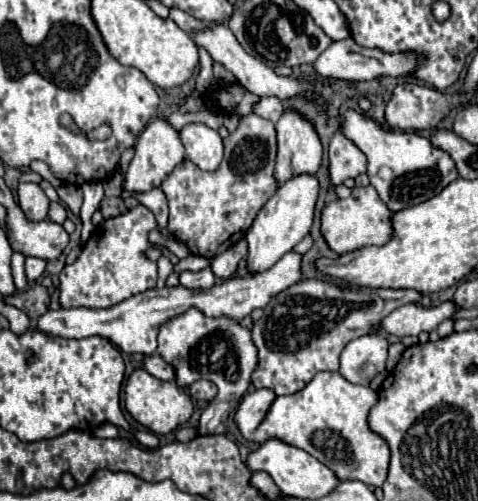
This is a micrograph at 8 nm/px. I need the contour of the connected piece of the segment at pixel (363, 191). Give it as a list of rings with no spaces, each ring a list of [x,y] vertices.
[[[355,187],[347,199],[337,199],[329,203],[321,213],[321,233],[329,247],[337,253],[351,253],[367,245],[385,245],[393,239],[393,213],[385,203],[381,203],[377,191],[367,187]]]

